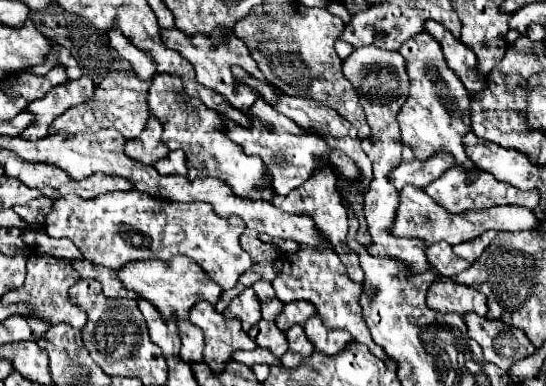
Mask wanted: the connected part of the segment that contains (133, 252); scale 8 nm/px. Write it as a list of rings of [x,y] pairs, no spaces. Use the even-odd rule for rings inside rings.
[[[114,191],[108,195],[100,195],[96,199],[80,199],[80,197],[62,197],[52,205],[52,213],[46,217],[46,233],[50,237],[68,237],[74,241],[74,245],[84,253],[84,259],[108,267],[108,269],[122,269],[124,265],[132,261],[142,259],[170,259],[174,255],[186,255],[194,259],[202,269],[222,287],[232,289],[238,281],[238,277],[252,265],[250,255],[240,247],[240,235],[246,229],[244,221],[240,219],[222,219],[218,217],[210,204],[204,202],[180,203],[156,201],[146,193],[140,191]],[[132,233],[138,237],[138,245],[132,243]]]

